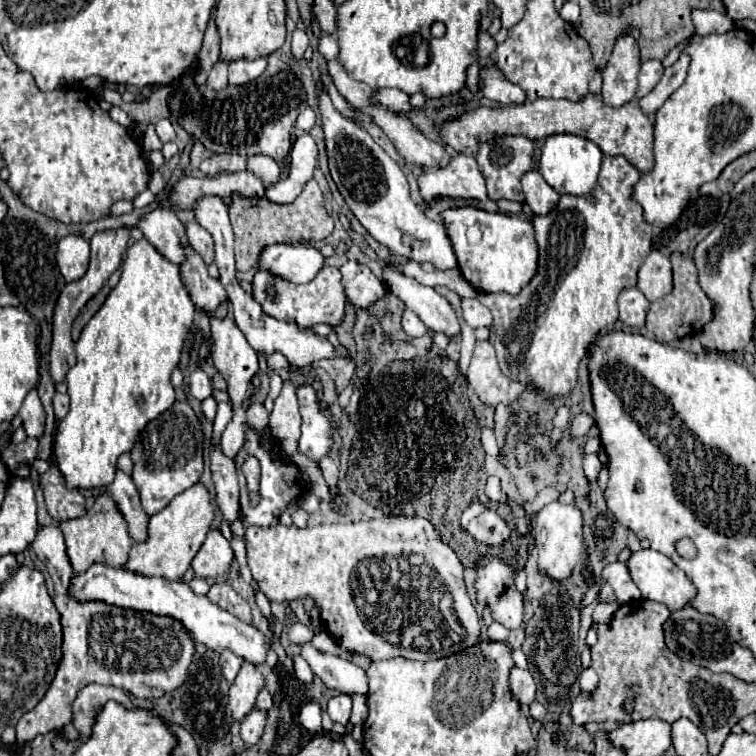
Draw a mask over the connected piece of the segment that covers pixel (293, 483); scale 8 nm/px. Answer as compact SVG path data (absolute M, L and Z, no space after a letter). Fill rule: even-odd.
M249 429L247 433L247 445L239 451L239 455L235 457L235 465L237 465L237 473L239 473L239 485L241 485L241 511L245 513L245 521L243 525L259 525L259 527L271 527L275 523L279 523L279 515L287 509L287 505L305 491L305 481L299 475L299 469L295 465L291 465L289 461L277 459L271 453L271 445L265 445L263 439ZM247 457L255 457L259 461L259 469L261 469L261 479L259 479L259 503L253 505L249 501L249 491L247 491L247 481L245 481L245 473L243 473L243 463L247 461Z

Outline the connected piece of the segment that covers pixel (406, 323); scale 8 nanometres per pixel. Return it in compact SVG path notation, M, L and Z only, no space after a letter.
M409 309L403 311L401 315L401 323L403 323L403 331L409 335L409 337L423 337L427 333L427 327L425 323Z

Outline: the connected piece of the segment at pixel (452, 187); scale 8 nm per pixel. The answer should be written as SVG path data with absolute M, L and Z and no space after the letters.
M457 155L447 167L425 171L417 183L423 207L431 207L431 201L437 197L487 201L485 179L479 173L477 161L469 155Z

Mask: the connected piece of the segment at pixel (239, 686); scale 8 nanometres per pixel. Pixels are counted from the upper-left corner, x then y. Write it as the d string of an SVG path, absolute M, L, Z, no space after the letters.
M243 661L237 679L229 689L229 707L233 711L235 721L243 721L243 717L253 709L257 693L263 689L263 675L257 673L257 667Z

